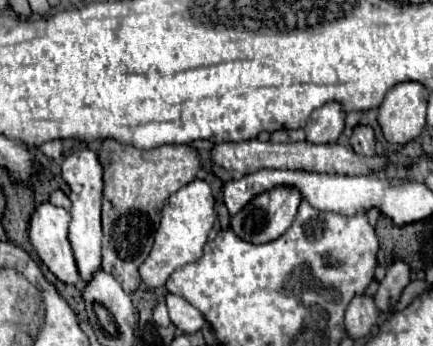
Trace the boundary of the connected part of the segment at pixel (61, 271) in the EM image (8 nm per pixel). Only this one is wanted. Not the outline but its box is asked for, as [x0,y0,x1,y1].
[29,203,79,285]

